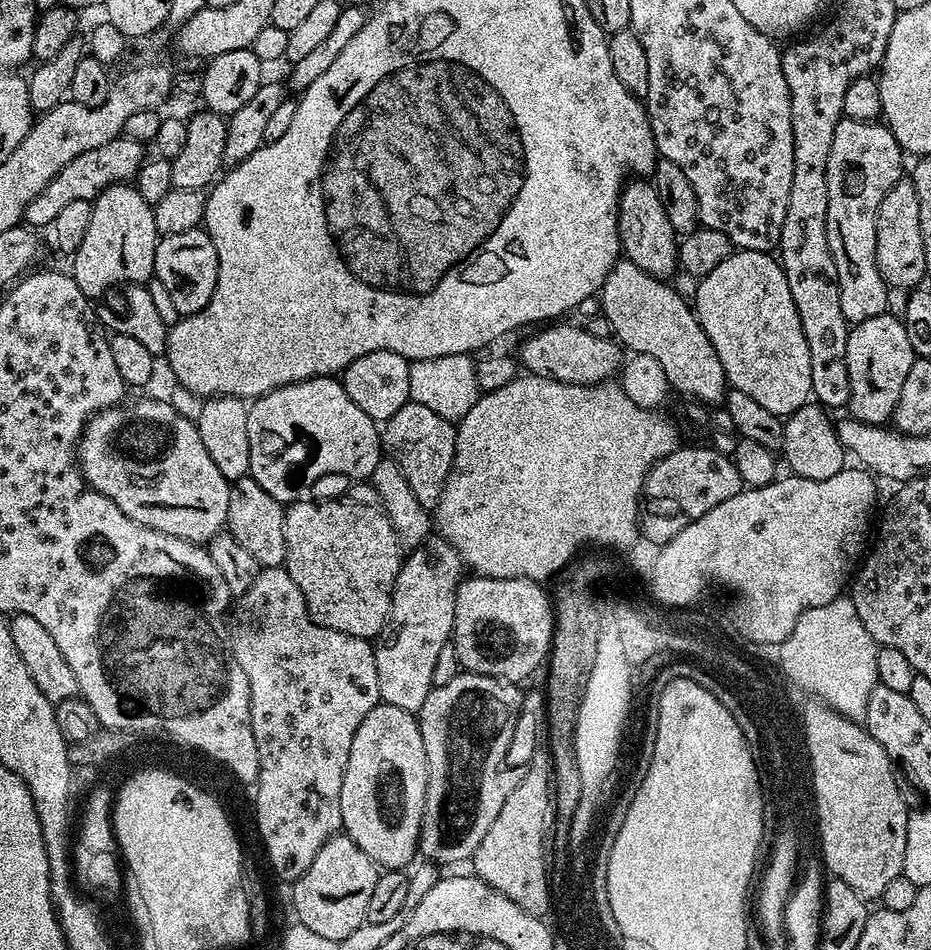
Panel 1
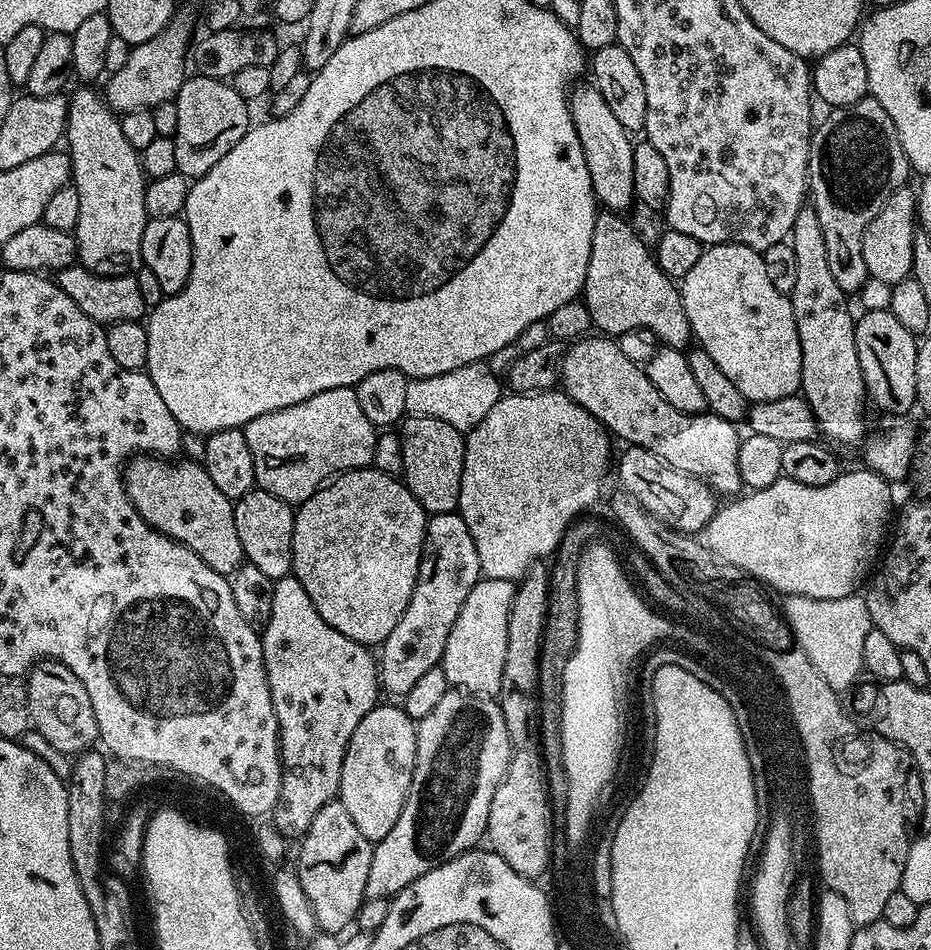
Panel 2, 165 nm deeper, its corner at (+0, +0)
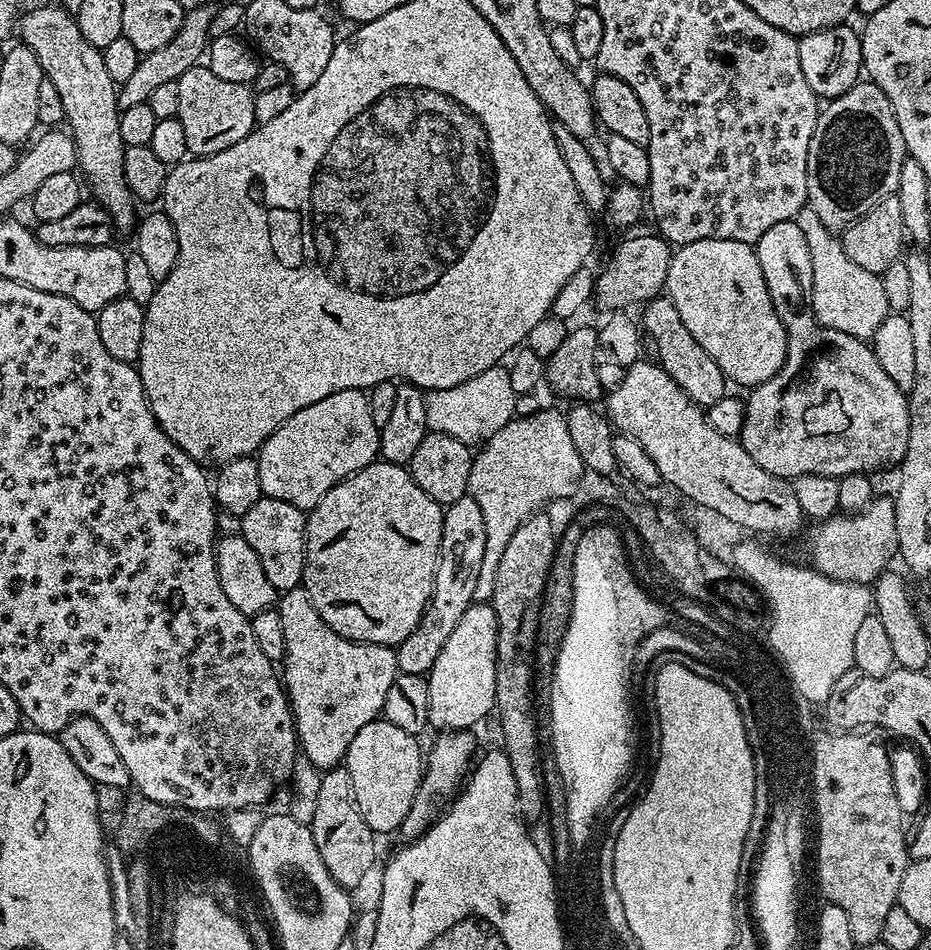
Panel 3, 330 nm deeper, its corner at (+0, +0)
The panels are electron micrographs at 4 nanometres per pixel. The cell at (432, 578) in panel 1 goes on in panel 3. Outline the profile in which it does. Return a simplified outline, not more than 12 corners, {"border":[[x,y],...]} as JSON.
{"border":[[470,495],[444,508],[436,581],[400,672],[424,676],[474,603],[486,522]]}

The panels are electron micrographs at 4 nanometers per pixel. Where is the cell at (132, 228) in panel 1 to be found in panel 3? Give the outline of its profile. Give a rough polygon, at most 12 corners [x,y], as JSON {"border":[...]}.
{"border":[[59,3],[19,39],[61,95],[79,171],[117,229],[135,229],[118,86]]}

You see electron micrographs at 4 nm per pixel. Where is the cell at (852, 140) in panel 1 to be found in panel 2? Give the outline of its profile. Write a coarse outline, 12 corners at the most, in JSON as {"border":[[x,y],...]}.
{"border":[[865,98],[812,133],[808,190],[834,282],[870,278],[866,226],[910,165]]}

